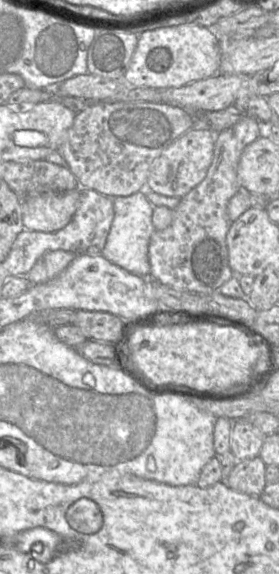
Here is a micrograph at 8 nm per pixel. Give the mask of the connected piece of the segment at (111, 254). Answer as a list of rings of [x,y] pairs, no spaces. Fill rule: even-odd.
[[[141,191],[114,197],[113,206],[114,218],[101,254],[130,273],[150,278],[148,250],[151,235],[155,231],[152,223],[154,206]]]

